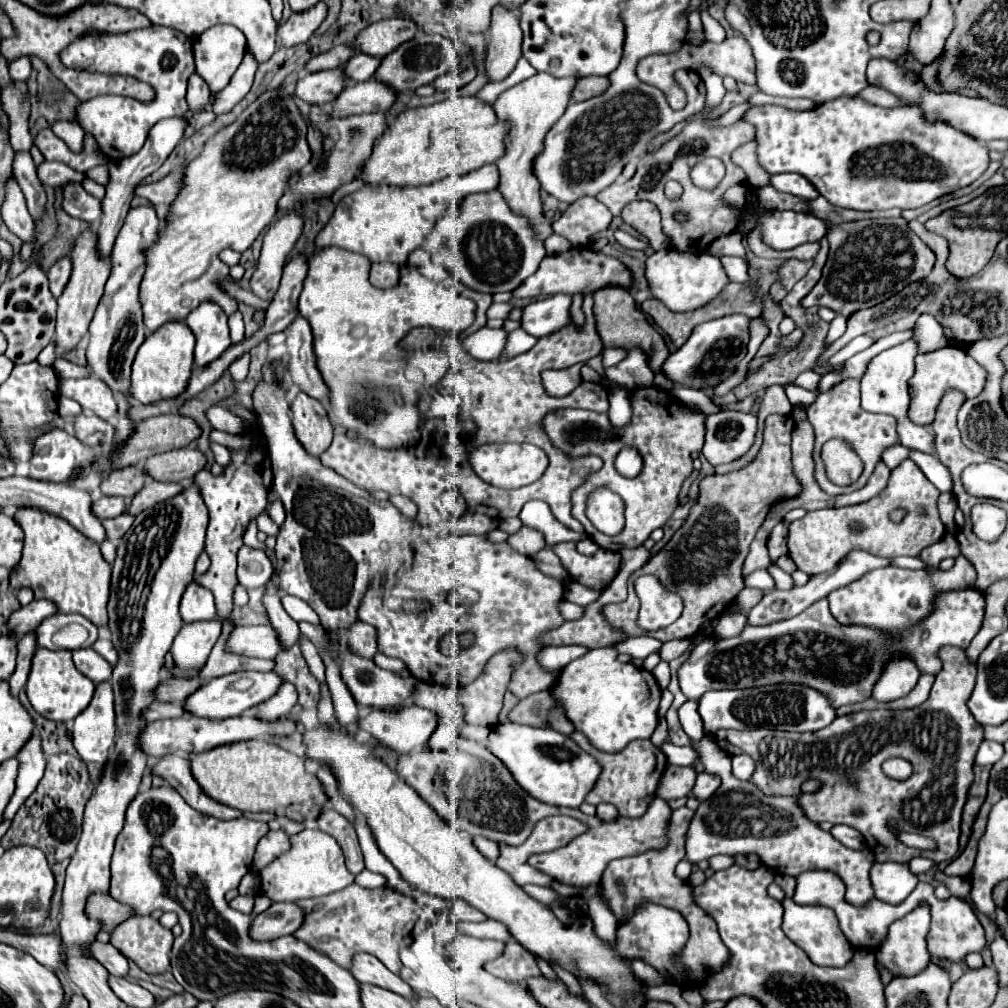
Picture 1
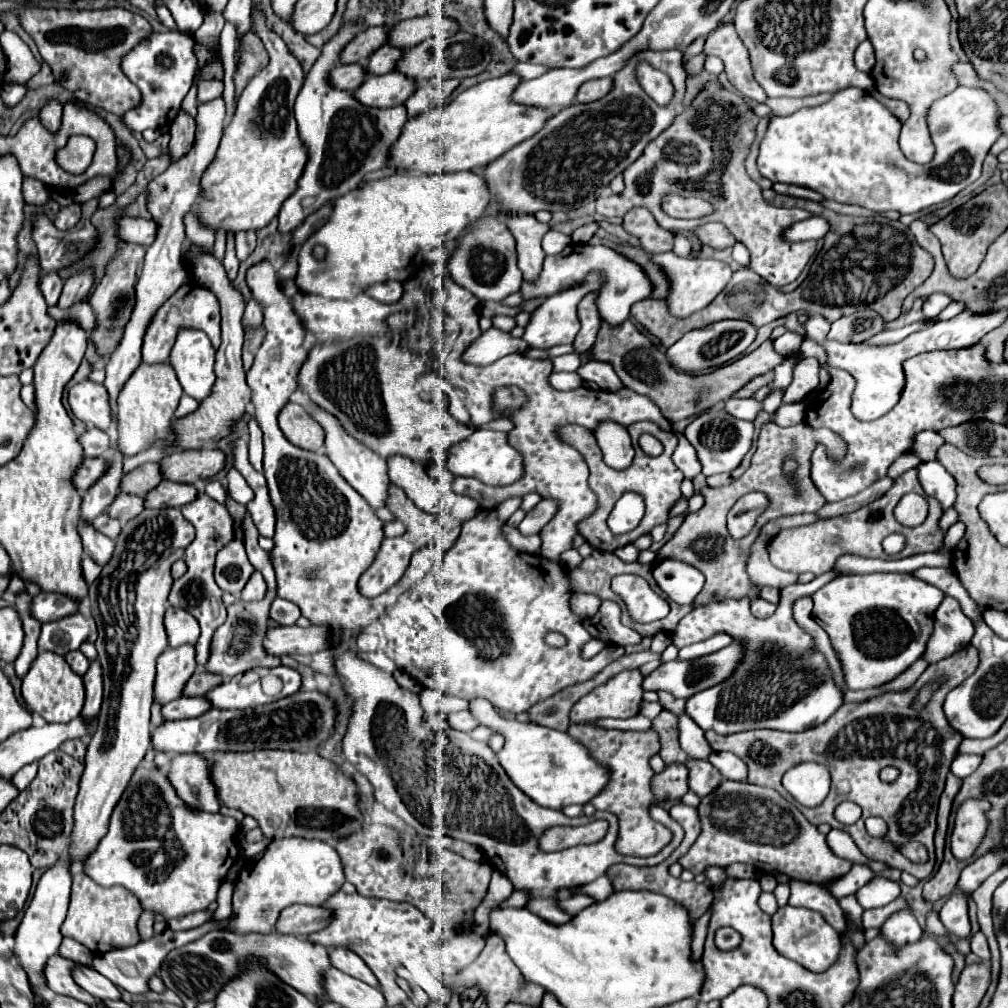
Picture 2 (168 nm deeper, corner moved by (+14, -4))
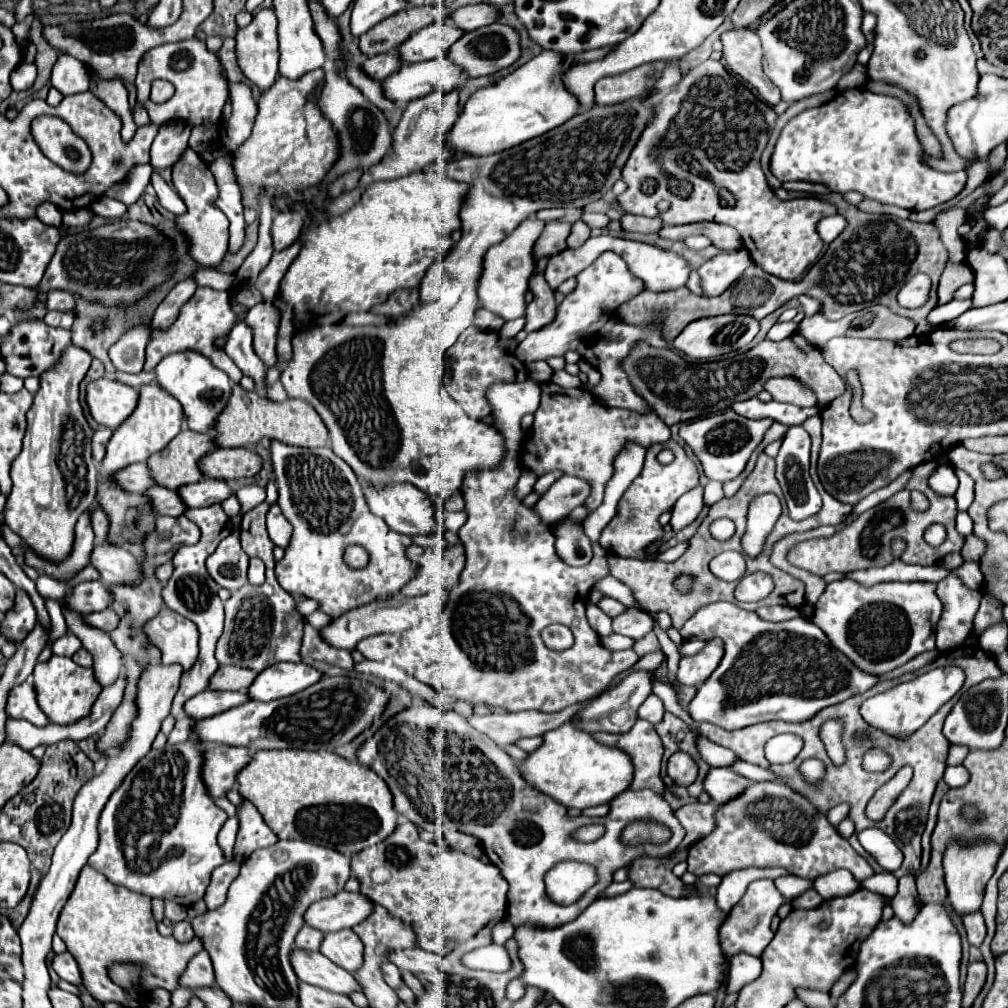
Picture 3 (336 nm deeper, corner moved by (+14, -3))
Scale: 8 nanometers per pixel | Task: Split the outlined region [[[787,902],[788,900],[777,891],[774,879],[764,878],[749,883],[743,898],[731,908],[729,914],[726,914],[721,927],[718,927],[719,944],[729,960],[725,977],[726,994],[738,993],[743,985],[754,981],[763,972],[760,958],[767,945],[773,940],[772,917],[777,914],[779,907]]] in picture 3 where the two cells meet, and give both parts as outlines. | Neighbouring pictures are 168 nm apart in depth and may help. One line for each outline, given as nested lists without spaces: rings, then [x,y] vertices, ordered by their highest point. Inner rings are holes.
[[[764,878],[749,883],[743,898],[731,908],[721,927],[718,927],[719,944],[725,957],[731,960],[738,953],[747,953],[747,955],[761,958],[761,954],[773,940],[772,917],[777,914],[779,907],[787,902],[788,900],[785,900],[777,891],[774,879]]]
[[[738,953],[729,960],[725,980],[726,994],[738,993],[741,987],[746,983],[754,981],[763,972],[763,964],[760,958],[747,955],[747,953]]]

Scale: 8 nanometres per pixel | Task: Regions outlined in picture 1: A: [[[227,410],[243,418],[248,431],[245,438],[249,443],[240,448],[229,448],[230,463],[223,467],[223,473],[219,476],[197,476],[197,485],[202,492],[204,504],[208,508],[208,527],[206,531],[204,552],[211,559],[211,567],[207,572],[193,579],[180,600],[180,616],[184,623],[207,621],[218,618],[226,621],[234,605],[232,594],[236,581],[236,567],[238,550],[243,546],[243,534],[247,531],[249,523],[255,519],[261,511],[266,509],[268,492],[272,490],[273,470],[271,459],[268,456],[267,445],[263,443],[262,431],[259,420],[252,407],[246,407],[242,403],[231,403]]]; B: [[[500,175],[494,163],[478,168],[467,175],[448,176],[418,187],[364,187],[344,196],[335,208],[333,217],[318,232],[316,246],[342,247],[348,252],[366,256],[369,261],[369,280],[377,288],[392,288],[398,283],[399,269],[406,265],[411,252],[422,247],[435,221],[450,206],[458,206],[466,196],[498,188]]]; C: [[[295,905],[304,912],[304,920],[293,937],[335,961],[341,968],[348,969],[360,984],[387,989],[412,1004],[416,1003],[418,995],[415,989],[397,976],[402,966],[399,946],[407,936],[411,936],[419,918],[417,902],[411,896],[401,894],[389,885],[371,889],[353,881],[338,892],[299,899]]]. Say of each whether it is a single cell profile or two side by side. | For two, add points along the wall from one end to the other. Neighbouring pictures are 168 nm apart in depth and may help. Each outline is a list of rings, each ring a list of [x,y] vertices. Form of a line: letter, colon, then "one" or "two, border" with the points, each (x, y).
A: two, border (197, 578), (211, 592), (217, 617)
B: two, border (369, 263), (393, 262), (400, 266)
C: two, border (349, 969), (351, 960), (358, 953), (366, 952), (374, 955), (386, 967), (397, 974)

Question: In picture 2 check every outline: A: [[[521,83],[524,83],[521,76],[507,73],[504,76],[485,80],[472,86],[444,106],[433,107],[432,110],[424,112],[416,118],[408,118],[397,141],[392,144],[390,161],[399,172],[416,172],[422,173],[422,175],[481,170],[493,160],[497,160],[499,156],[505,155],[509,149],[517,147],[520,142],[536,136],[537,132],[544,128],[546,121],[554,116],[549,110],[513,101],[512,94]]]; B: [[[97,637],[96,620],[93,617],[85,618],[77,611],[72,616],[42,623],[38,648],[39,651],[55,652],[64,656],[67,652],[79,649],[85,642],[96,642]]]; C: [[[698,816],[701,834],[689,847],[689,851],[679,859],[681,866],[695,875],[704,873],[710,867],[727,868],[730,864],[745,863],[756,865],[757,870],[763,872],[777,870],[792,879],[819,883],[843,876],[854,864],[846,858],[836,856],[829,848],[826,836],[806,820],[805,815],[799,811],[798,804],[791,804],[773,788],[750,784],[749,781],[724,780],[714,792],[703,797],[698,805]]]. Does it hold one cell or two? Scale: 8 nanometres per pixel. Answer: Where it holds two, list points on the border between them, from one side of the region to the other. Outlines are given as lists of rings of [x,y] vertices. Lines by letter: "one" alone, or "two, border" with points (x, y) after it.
A: one
B: one
C: one

